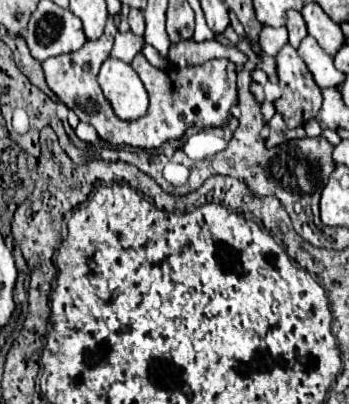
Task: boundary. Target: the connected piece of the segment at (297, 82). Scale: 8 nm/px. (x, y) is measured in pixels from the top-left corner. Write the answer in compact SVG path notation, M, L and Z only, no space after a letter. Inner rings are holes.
M290 43L278 51L276 61L282 87L282 97L276 99L276 111L284 115L288 127L304 125L318 115L322 91L316 87L308 67L304 67L304 61Z

